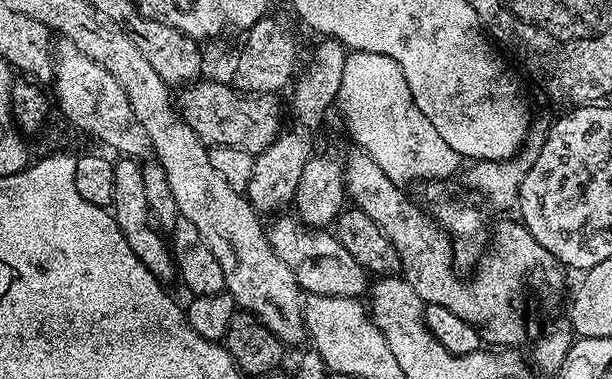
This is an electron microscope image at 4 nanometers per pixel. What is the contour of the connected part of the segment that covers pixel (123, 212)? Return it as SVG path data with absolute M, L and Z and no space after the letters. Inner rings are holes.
M121 157L113 164L115 175L115 189L113 190L113 201L111 214L117 227L123 233L127 245L131 245L131 253L147 265L147 269L158 279L162 285L169 285L177 279L177 266L173 263L173 253L168 242L165 243L162 232L156 226L151 225L147 196L143 189L142 164L136 159Z

